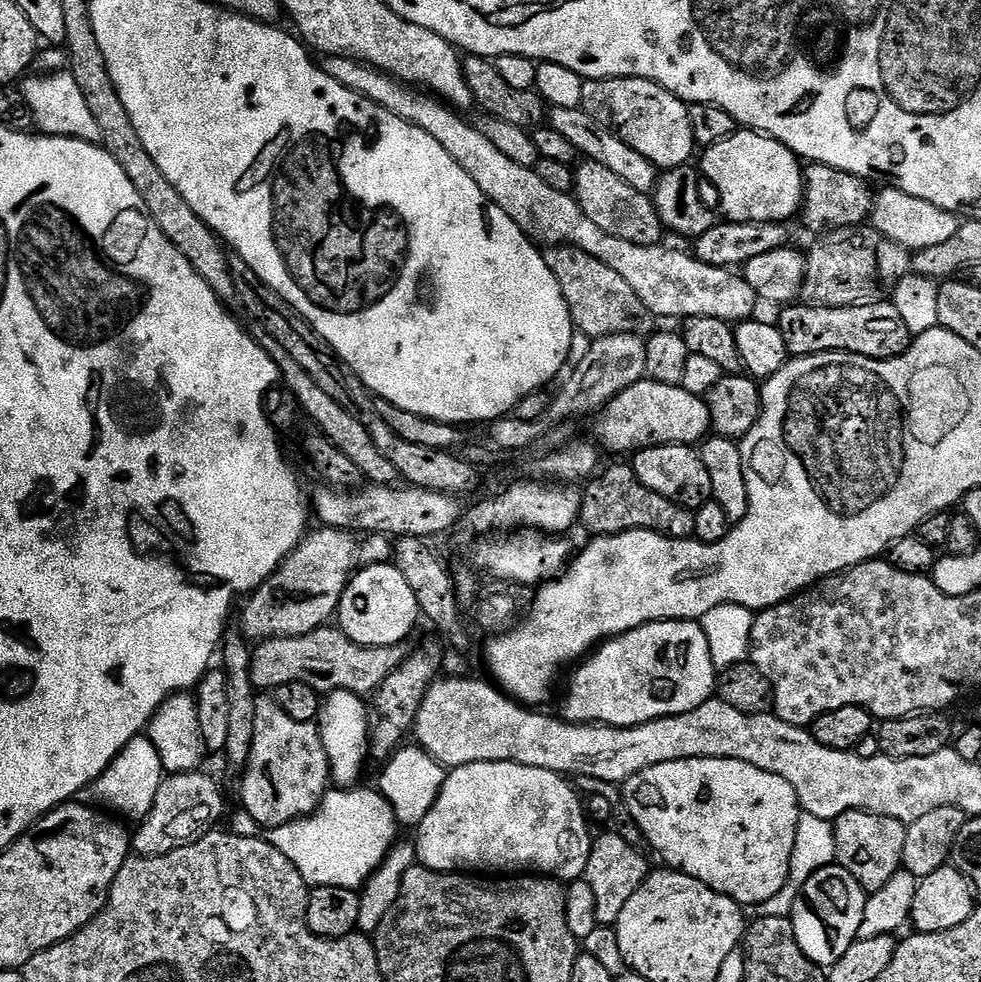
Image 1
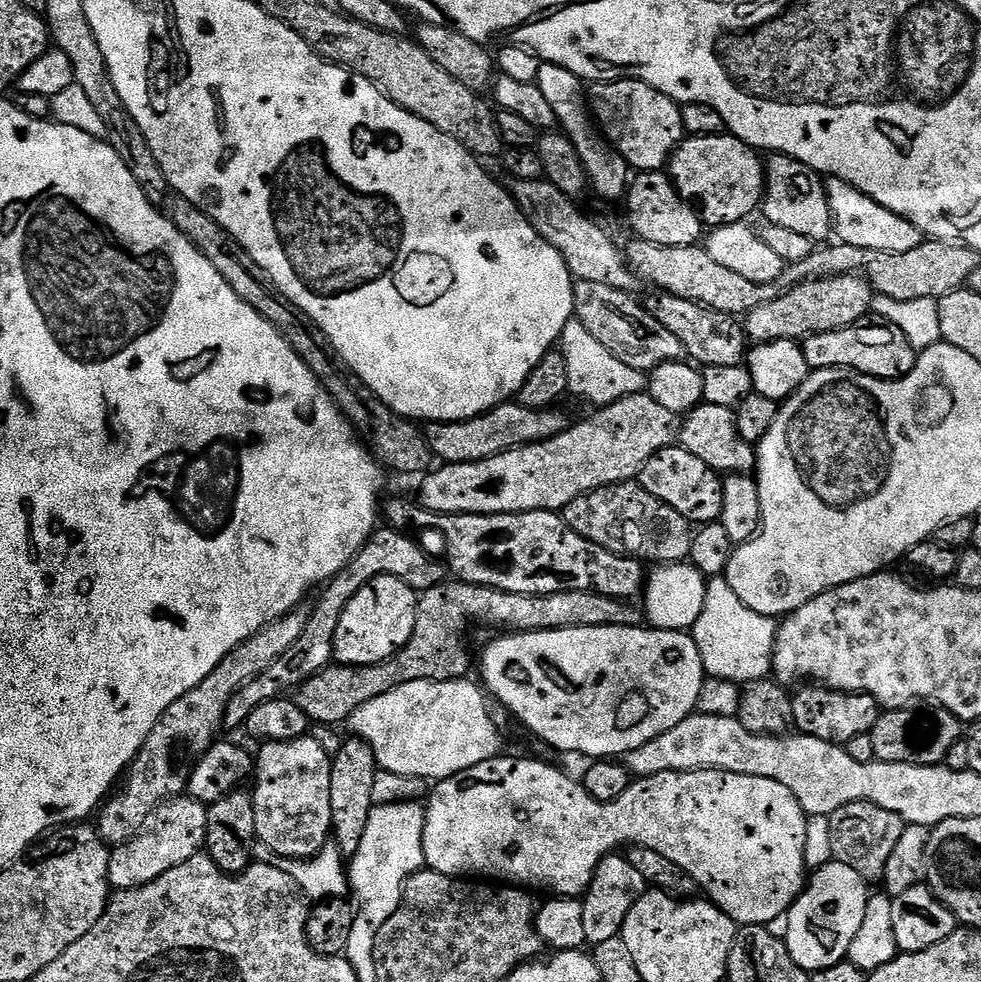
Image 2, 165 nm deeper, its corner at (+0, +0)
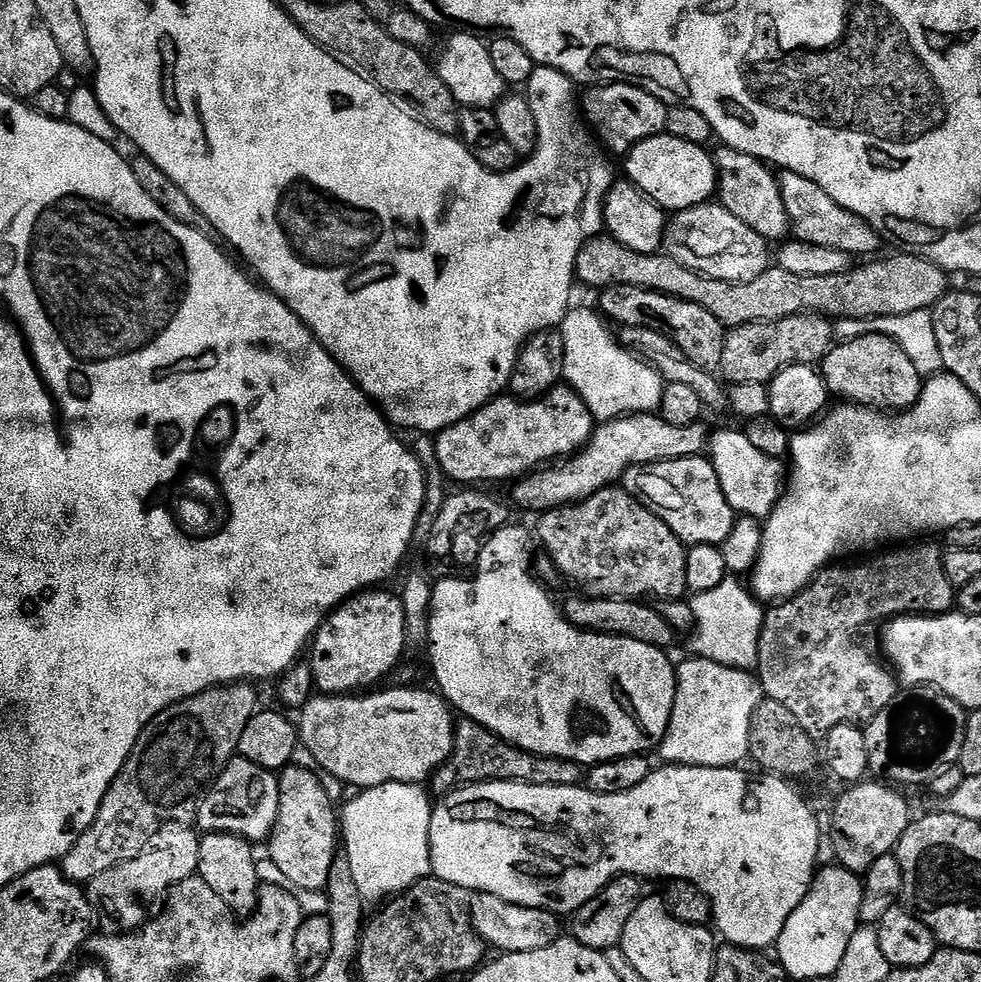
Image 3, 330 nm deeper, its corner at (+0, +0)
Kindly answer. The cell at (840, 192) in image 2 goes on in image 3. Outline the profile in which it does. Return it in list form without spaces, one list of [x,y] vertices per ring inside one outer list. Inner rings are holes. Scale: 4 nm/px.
[[[781,171],[778,176],[784,205],[788,211],[790,232],[797,240],[805,240],[814,246],[830,246],[832,250],[849,252],[856,258],[868,258],[880,248],[881,233],[871,228],[858,214],[838,206],[826,190],[822,190],[810,178],[802,178],[802,174]]]

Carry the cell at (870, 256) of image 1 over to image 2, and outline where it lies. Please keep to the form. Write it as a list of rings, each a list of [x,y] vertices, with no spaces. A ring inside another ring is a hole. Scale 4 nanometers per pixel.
[[[863,275],[827,276],[821,280],[803,280],[794,287],[781,291],[778,298],[758,306],[746,317],[746,336],[756,344],[769,344],[779,340],[803,341],[805,336],[842,330],[859,324],[874,308],[871,284]]]

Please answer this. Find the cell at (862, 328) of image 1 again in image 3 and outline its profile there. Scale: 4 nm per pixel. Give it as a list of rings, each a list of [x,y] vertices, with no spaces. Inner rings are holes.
[[[871,332],[853,340],[837,343],[824,355],[822,375],[829,393],[833,397],[840,396],[836,398],[843,398],[845,401],[857,404],[867,404],[881,410],[913,408],[918,402],[920,391],[923,390],[925,381],[925,377],[920,375],[918,366],[914,366],[910,354],[906,354],[906,350],[902,350],[902,346],[893,336],[884,336],[880,332]]]

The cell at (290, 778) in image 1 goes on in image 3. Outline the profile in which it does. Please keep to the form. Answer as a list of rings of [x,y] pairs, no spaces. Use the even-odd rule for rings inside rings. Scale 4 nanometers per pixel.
[[[289,766],[279,773],[280,781],[280,809],[276,825],[272,831],[266,847],[272,855],[272,864],[289,880],[287,883],[293,889],[300,892],[319,892],[323,893],[328,887],[328,875],[330,866],[334,866],[338,849],[338,808],[324,789],[322,779],[317,773],[310,768],[298,768]]]

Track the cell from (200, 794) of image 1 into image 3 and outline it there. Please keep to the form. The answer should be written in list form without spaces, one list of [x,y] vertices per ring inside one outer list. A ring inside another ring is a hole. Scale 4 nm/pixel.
[[[176,826],[168,836],[165,848],[149,847],[148,851],[138,858],[122,861],[118,866],[106,870],[106,874],[98,874],[98,878],[88,881],[86,891],[88,899],[97,909],[100,908],[108,916],[113,916],[124,930],[139,930],[148,923],[153,915],[152,907],[160,895],[171,893],[177,884],[186,878],[197,875],[198,850],[200,836],[197,829]]]

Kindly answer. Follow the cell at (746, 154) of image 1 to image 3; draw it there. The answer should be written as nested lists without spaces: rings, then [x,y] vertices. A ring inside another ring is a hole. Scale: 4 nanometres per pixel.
[[[667,134],[651,136],[631,148],[624,164],[627,179],[641,188],[657,206],[675,214],[709,203],[717,195],[718,177],[713,153],[705,145]]]

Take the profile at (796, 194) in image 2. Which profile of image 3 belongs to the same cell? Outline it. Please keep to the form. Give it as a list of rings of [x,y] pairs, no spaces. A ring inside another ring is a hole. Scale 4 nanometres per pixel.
[[[723,146],[717,149],[714,159],[719,203],[723,204],[726,210],[730,210],[730,214],[734,214],[738,222],[746,222],[746,226],[750,226],[750,230],[757,232],[764,240],[783,241],[789,235],[790,225],[777,173],[765,161],[750,154]]]

